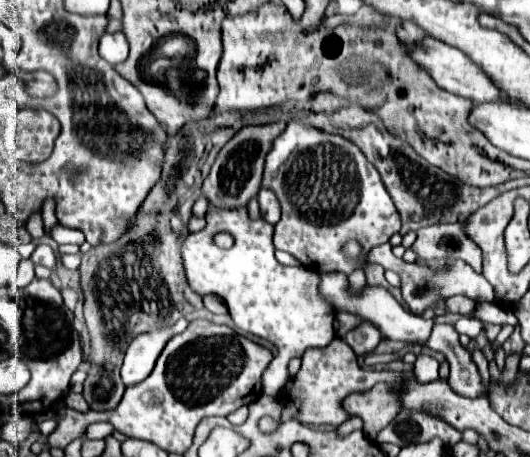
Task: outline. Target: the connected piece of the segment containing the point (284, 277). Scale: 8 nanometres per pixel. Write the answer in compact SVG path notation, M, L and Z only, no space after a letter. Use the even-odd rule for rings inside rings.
M209 208L207 226L195 234L189 234L181 254L185 264L185 274L195 292L215 294L225 300L229 314L235 324L261 336L277 346L277 358L271 360L263 374L263 392L277 396L287 384L287 364L293 356L301 356L307 348L327 346L333 338L335 308L319 292L319 274L307 272L307 268L281 266L273 256L273 226L265 220L249 220L247 208L221 212L221 208ZM219 232L229 232L235 240L229 254L217 248L213 236Z

